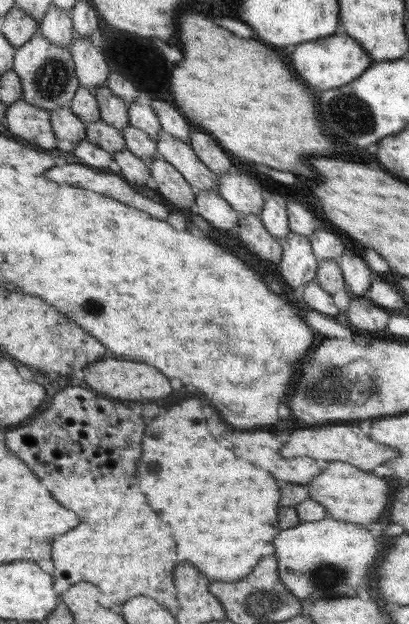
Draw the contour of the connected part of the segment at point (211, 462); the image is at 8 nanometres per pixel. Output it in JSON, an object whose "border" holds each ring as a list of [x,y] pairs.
{"border":[[[185,399],[181,403],[173,405],[167,410],[165,416],[157,416],[151,423],[147,424],[147,439],[143,439],[143,459],[141,463],[145,462],[145,467],[139,465],[139,491],[143,491],[147,495],[147,501],[151,503],[151,507],[155,507],[155,511],[159,511],[159,515],[163,515],[163,519],[167,519],[167,525],[173,531],[173,543],[177,545],[177,565],[180,561],[187,562],[187,559],[183,559],[183,551],[189,553],[189,563],[193,567],[197,567],[199,571],[203,571],[203,575],[207,575],[207,580],[211,582],[235,582],[247,577],[253,567],[258,564],[259,559],[266,555],[271,555],[275,551],[275,546],[271,541],[277,537],[277,531],[281,530],[277,527],[277,513],[281,507],[279,507],[279,487],[277,487],[277,481],[253,467],[251,463],[247,461],[241,461],[233,455],[233,451],[225,449],[223,445],[219,445],[213,435],[207,431],[207,423],[205,423],[205,415],[203,415],[203,401],[201,399]]]}

